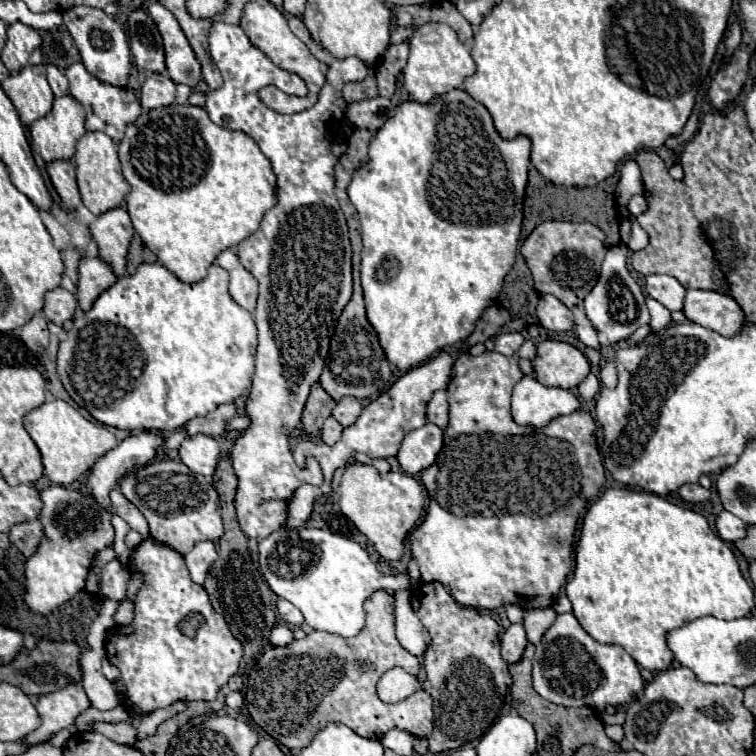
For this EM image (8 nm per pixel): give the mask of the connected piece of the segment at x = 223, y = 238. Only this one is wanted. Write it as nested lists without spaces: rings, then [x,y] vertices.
[[[171,104],[143,112],[119,142],[119,160],[125,180],[131,184],[127,210],[135,232],[165,268],[189,284],[201,282],[219,252],[253,234],[263,214],[277,204],[275,174],[257,142],[245,132],[217,126],[201,106]]]

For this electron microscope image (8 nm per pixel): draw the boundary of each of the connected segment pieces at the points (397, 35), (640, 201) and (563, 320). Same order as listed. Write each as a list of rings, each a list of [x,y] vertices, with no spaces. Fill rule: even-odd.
[[[399,26],[399,28],[393,28],[393,32],[391,32],[391,42],[393,42],[393,44],[405,42],[405,40],[409,40],[411,32],[413,32],[413,26]]]
[[[633,196],[629,202],[627,202],[627,212],[629,214],[633,214],[633,216],[639,216],[639,214],[643,214],[645,210],[647,210],[647,200],[643,198],[643,196]]]
[[[551,294],[539,298],[537,318],[539,318],[539,324],[551,332],[565,332],[565,330],[571,330],[571,326],[575,326],[575,318],[571,310]]]

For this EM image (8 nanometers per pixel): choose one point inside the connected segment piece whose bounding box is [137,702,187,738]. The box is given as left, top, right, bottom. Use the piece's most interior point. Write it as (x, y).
(148, 726)

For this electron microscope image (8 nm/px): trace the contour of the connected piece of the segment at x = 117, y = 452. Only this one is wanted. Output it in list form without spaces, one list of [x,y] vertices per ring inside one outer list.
[[[135,432],[125,438],[117,448],[109,450],[97,460],[89,474],[87,488],[91,496],[103,506],[109,508],[109,490],[123,478],[127,472],[147,466],[157,456],[157,450],[163,446],[163,436],[155,432]]]

